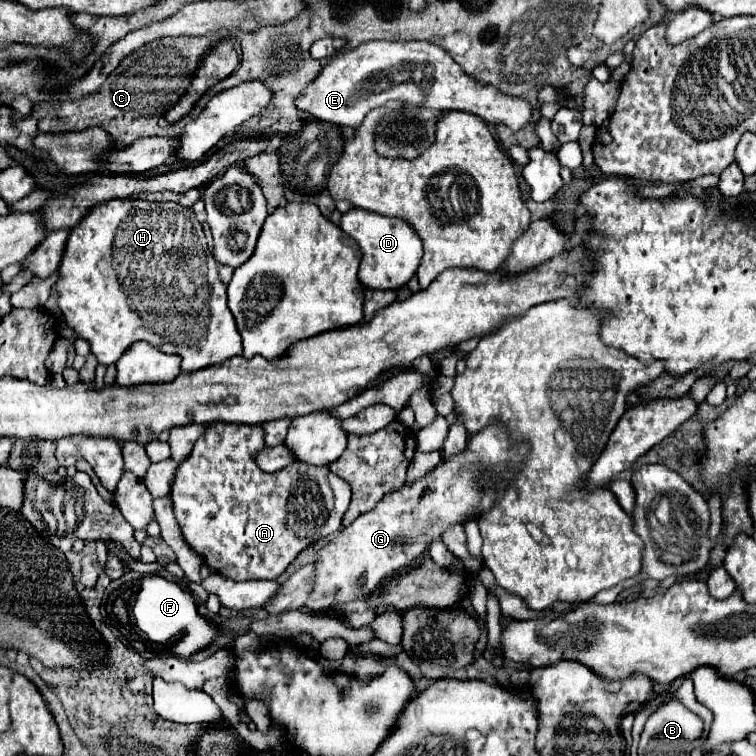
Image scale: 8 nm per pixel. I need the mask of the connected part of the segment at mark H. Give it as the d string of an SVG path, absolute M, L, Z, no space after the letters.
M110 199L92 207L90 215L72 227L58 273L60 279L54 289L60 295L58 305L64 319L78 337L90 343L100 365L114 365L136 341L148 341L164 353L182 357L180 369L184 373L242 355L242 339L226 305L226 285L220 281L218 263L206 245L202 225L188 207L142 199Z

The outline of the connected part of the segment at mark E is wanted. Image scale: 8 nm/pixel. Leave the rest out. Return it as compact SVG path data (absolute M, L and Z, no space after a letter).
M368 41L352 51L334 55L320 77L304 87L294 105L298 111L306 111L320 121L358 129L372 109L384 107L388 101L398 101L404 105L404 111L392 113L376 125L374 149L382 157L416 159L424 153L436 137L440 113L464 111L478 115L488 125L506 125L512 131L532 123L536 117L528 101L508 97L492 85L480 85L442 47L430 41Z

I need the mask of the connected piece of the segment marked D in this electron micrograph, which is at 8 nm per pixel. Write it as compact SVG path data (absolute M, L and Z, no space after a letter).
M354 207L342 215L340 227L344 233L348 233L360 245L362 259L360 259L358 279L366 289L392 289L392 291L396 291L396 289L404 287L412 279L412 275L416 273L418 263L422 259L422 241L410 229L410 225L404 223L402 219L384 217L384 215Z

